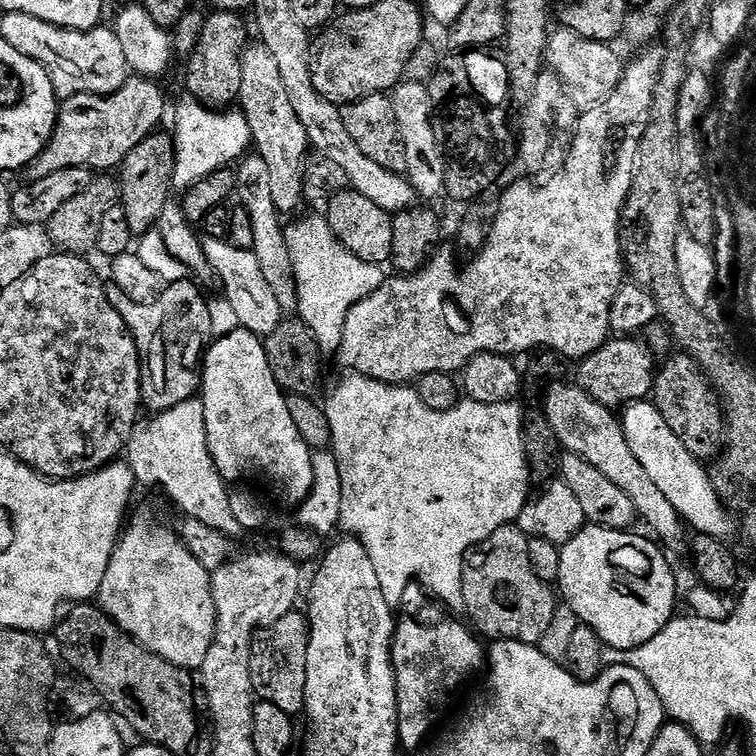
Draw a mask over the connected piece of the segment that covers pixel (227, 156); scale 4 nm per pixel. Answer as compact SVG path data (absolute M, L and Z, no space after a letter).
M184 94L176 108L174 139L176 165L172 175L172 186L176 190L193 188L198 181L212 172L239 161L253 147L252 130L243 111L213 110L205 104L199 104L190 94Z

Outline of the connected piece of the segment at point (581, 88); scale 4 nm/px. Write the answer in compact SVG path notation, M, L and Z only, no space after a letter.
M560 26L557 29L548 38L547 67L561 77L569 92L581 101L588 100L589 105L598 104L611 96L620 85L626 67L625 61L620 61L619 54L612 49L615 47L611 43L582 38L582 34L574 34L570 28Z

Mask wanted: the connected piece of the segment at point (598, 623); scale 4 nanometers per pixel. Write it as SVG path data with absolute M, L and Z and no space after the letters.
M586 526L560 549L558 588L563 603L570 605L580 623L590 626L601 642L616 652L650 642L672 621L676 608L676 576L664 557L665 549L655 539L634 533Z

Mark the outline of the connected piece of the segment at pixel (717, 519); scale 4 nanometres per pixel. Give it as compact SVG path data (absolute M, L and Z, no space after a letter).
M655 403L628 405L623 409L622 423L626 442L630 442L630 450L634 450L638 462L642 462L642 467L646 469L646 474L650 474L650 479L658 486L658 490L662 490L663 496L670 501L670 506L678 510L685 525L691 531L693 528L693 533L713 536L719 540L737 535L737 521L714 490L709 469L694 454L690 454L678 434L674 434L674 430L666 426L666 418L662 418Z

